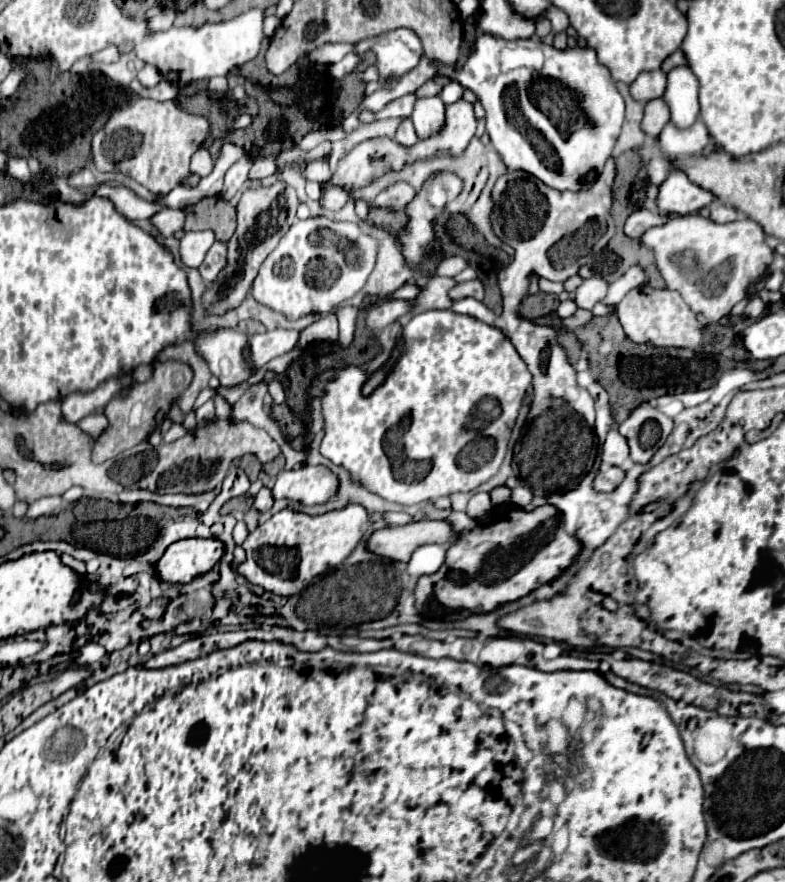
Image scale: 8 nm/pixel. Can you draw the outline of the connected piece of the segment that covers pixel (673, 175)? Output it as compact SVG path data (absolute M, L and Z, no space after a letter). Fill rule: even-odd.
M671 171L667 179L659 185L657 207L663 213L687 215L703 209L713 199L715 197L709 191L691 183L683 171Z

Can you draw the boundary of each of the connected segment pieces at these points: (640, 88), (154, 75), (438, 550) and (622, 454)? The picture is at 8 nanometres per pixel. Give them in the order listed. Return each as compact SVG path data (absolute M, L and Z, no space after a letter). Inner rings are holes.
M661 69L655 71L647 71L641 73L631 85L629 85L629 93L635 101L647 103L651 99L661 97L665 91L665 73Z
M145 65L145 67L139 71L137 79L139 79L141 85L145 85L145 87L155 87L155 85L161 81L161 73L159 73L153 65Z
M433 543L433 545L421 545L413 551L409 563L407 563L407 573L411 577L421 577L421 575L431 575L435 573L443 561L445 561L445 553L447 553L445 543Z
M611 429L603 443L600 457L603 467L625 465L629 459L629 445L627 445L625 437L621 437L615 429Z

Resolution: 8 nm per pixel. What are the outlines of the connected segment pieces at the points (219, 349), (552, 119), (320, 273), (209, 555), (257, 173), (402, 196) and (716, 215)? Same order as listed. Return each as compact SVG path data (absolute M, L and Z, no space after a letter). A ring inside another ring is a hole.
M219 329L197 337L197 351L207 359L221 387L241 385L257 371L245 357L247 347L249 337L237 329Z
M479 33L475 37L473 51L461 69L449 69L449 67L441 65L439 61L423 55L419 65L413 69L413 73L407 73L393 89L377 90L371 95L365 96L362 106L374 113L379 112L397 97L403 97L407 93L415 93L427 79L431 79L435 75L449 77L451 81L457 81L475 93L475 97L481 101L481 105L485 107L485 113L487 113L485 119L487 119L487 133L491 137L491 143L497 149L497 153L501 155L501 159L505 161L507 169L511 169L511 171L519 169L519 171L531 173L537 179L541 179L545 185L559 189L559 191L589 189L589 185L603 171L603 165L611 155L611 149L617 141L621 125L623 125L623 115L625 115L623 97L619 95L619 91L611 79L609 69L597 61L597 55L593 49L575 47L575 49L559 51L551 45L541 43L541 41L539 43L531 41L531 39L505 41L501 37L493 37L487 33ZM505 45L513 45L513 47L525 45L527 49L541 49L543 51L541 71L519 69L519 71L503 73L501 63L499 63L499 53Z
M309 217L305 221L295 221L289 227L289 231L281 237L273 253L269 253L269 257L263 261L253 281L253 297L257 303L273 311L285 313L289 319L299 319L311 311L327 313L337 303L353 297L365 285L375 265L375 253L377 253L377 241L365 235L355 223L337 223L327 217Z
M183 539L173 543L159 559L159 575L167 583L189 583L195 577L207 573L223 557L223 543L217 539Z
M263 157L263 159L255 159L255 165L253 169L249 171L249 179L253 181L259 181L263 177L269 177L273 173L279 171L279 165L277 165L277 157Z
M395 183L393 187L389 187L387 191L379 193L377 199L373 201L373 207L385 207L385 209L393 209L393 211L403 211L405 205L409 205L409 201L413 201L413 197L417 195L417 191L413 187L409 187L407 183Z
M717 205L711 209L711 215L709 215L711 221L715 223L729 223L729 221L735 221L737 219L737 211L727 207L727 205Z

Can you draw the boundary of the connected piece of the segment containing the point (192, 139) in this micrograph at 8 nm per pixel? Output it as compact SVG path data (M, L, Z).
M135 99L125 109L115 111L107 123L93 135L91 157L101 173L123 173L147 187L151 193L167 195L191 171L189 159L201 147L209 123L205 117L179 109L175 100Z

